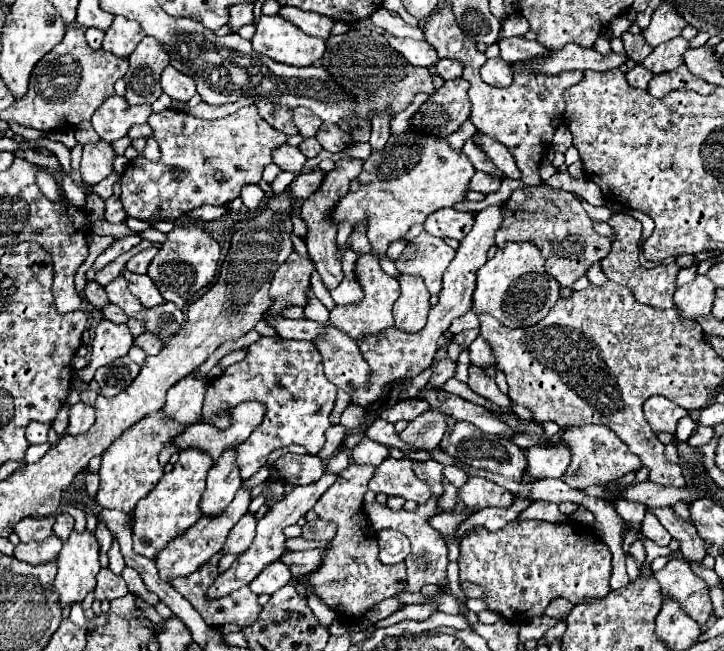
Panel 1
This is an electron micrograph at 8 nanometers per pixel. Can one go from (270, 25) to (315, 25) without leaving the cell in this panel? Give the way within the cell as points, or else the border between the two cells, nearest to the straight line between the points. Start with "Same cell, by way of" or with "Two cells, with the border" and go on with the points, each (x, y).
Two cells, with the border (278, 13), (285, 20), (290, 20), (305, 34), (326, 41)

